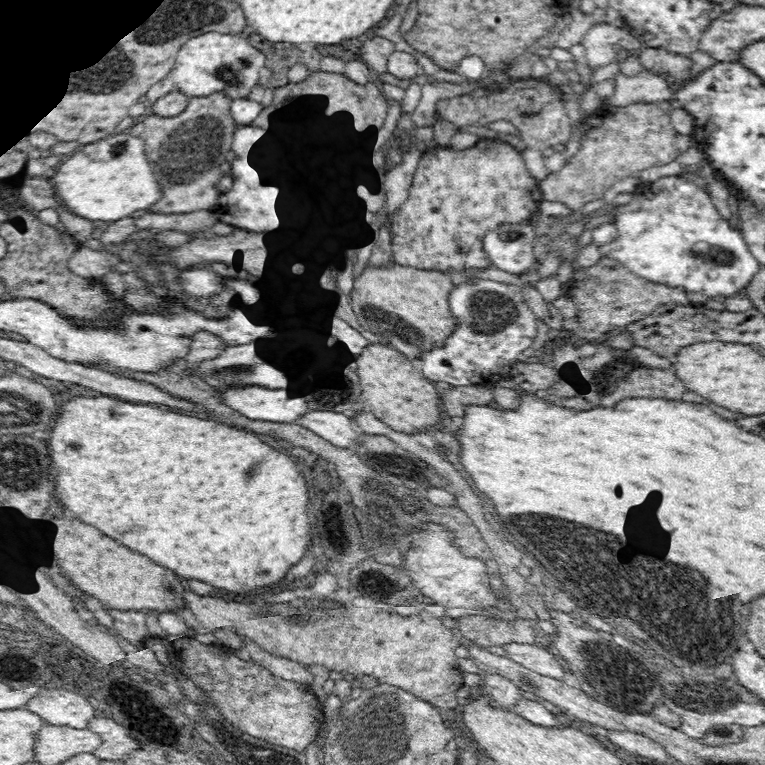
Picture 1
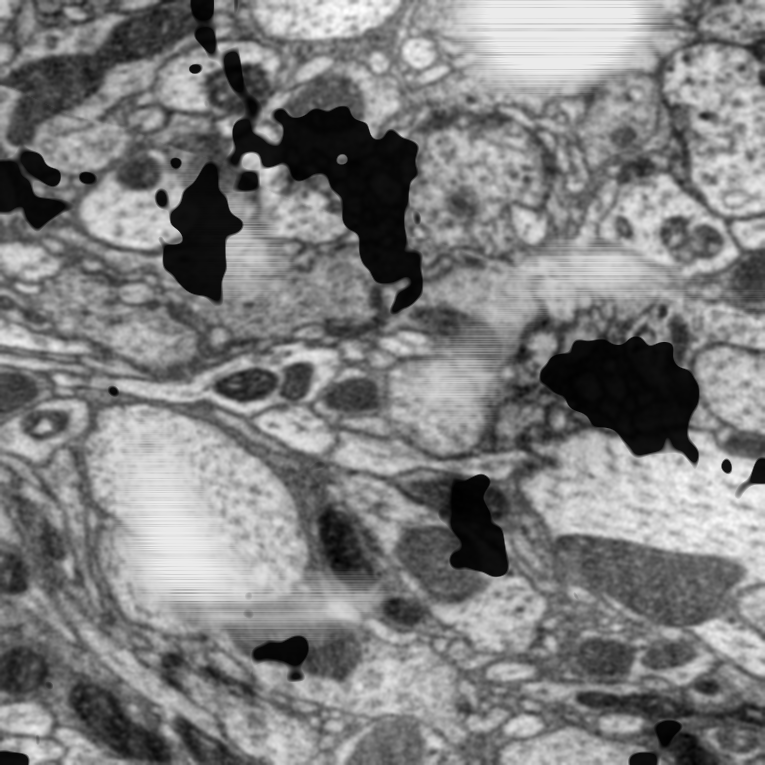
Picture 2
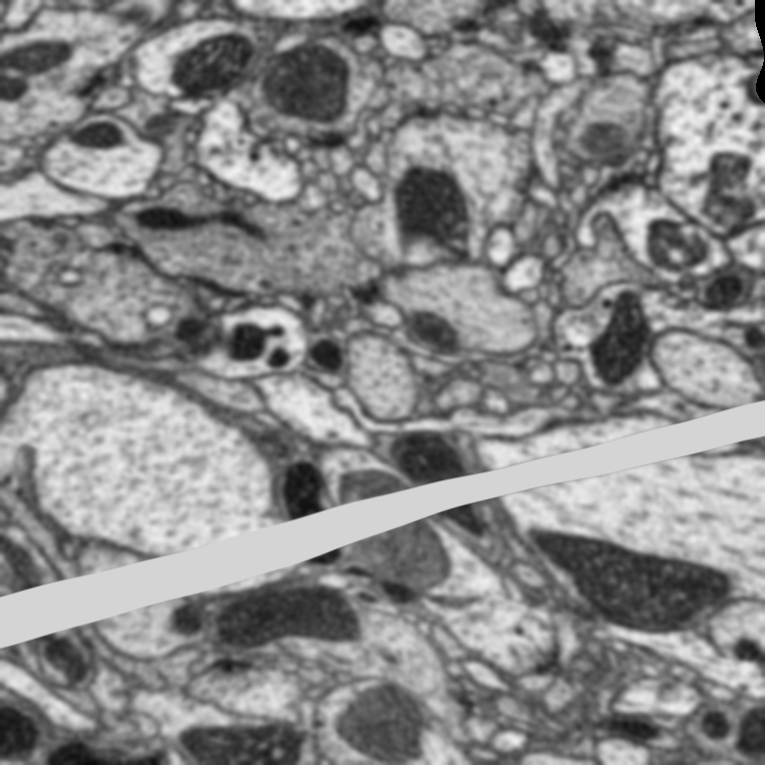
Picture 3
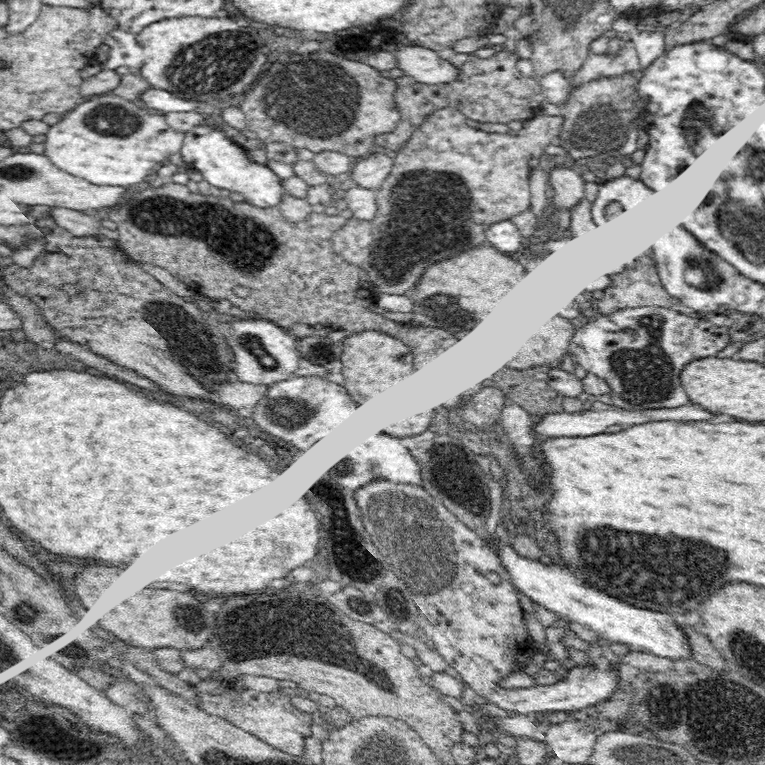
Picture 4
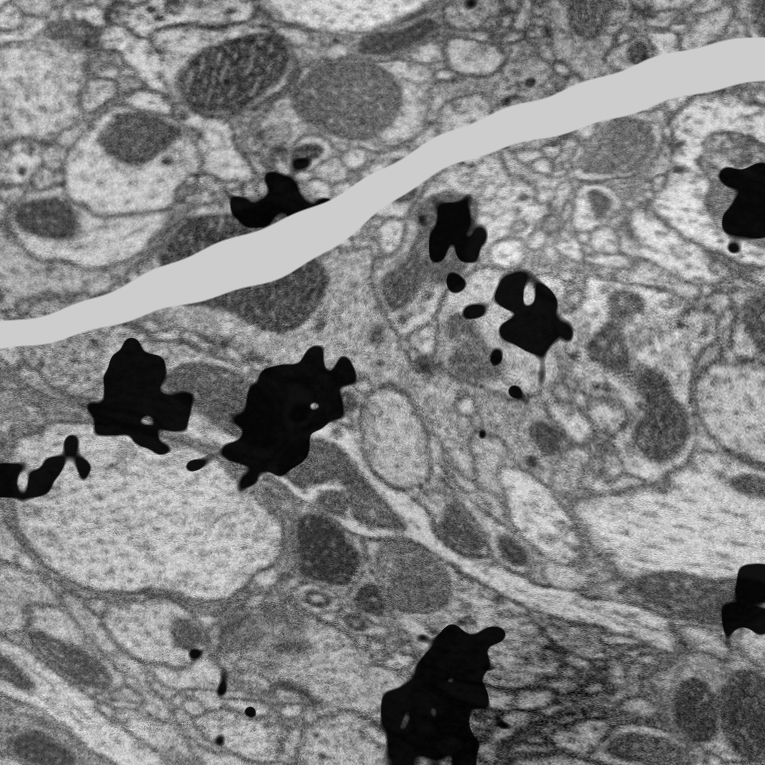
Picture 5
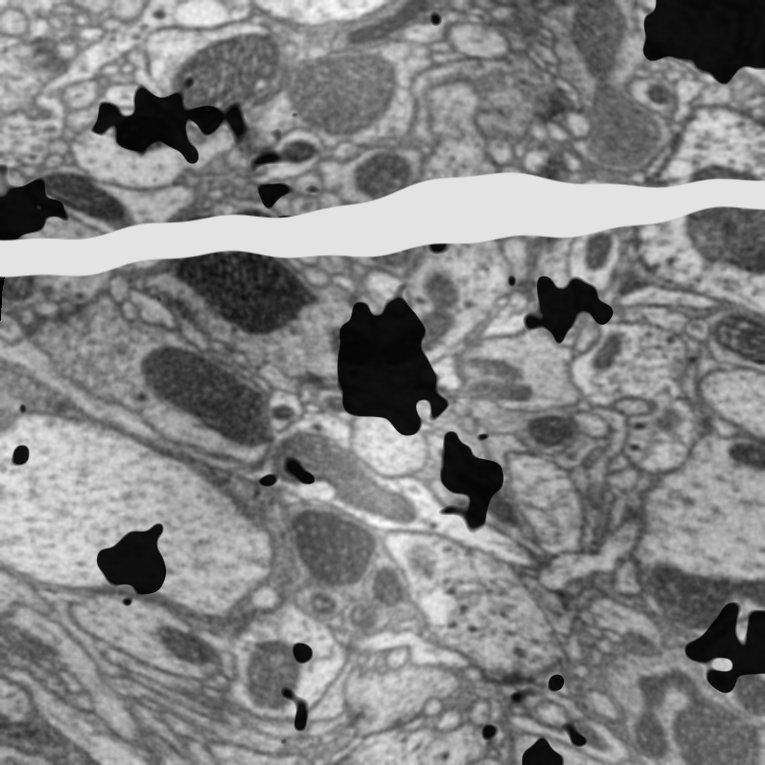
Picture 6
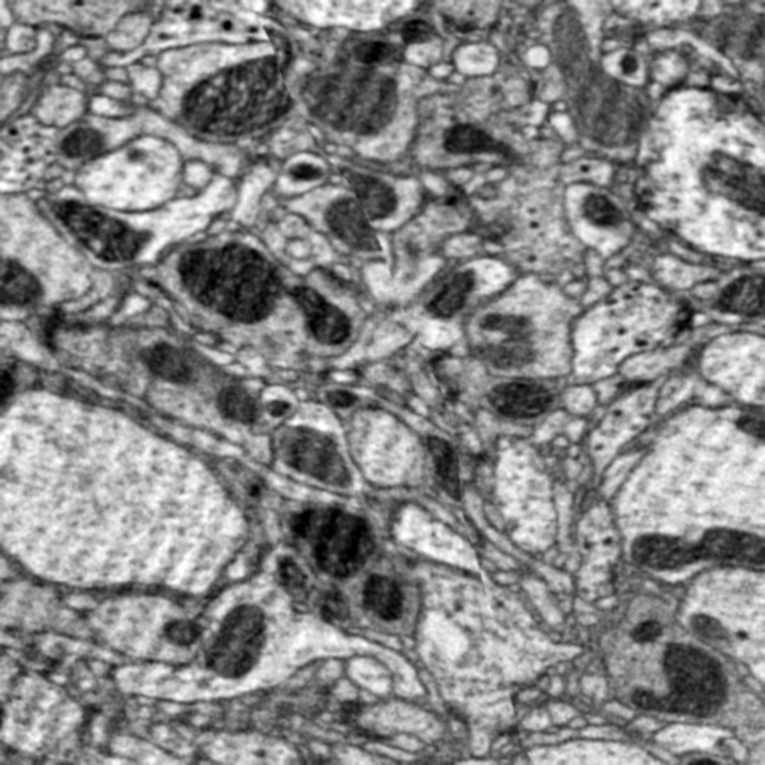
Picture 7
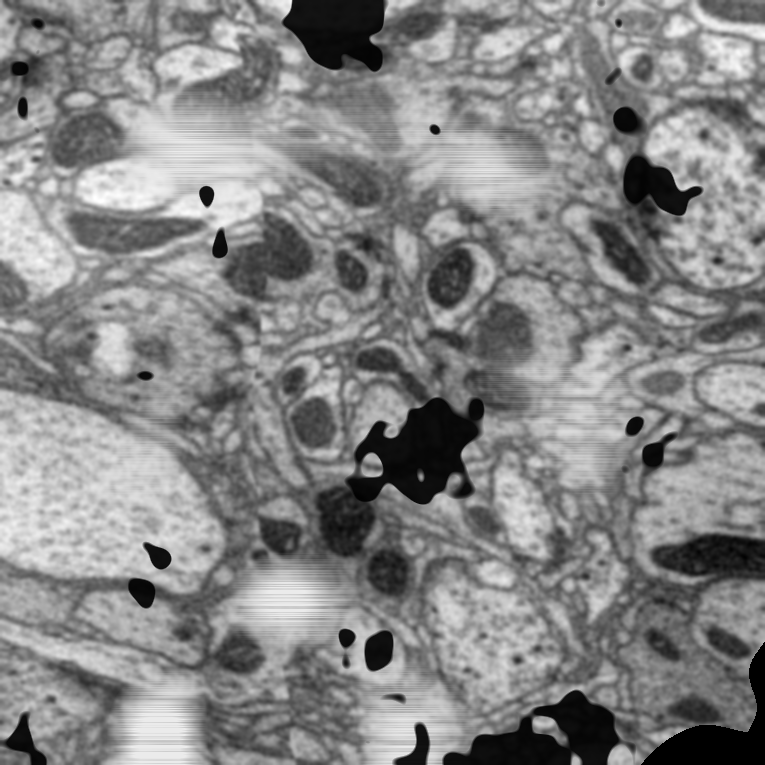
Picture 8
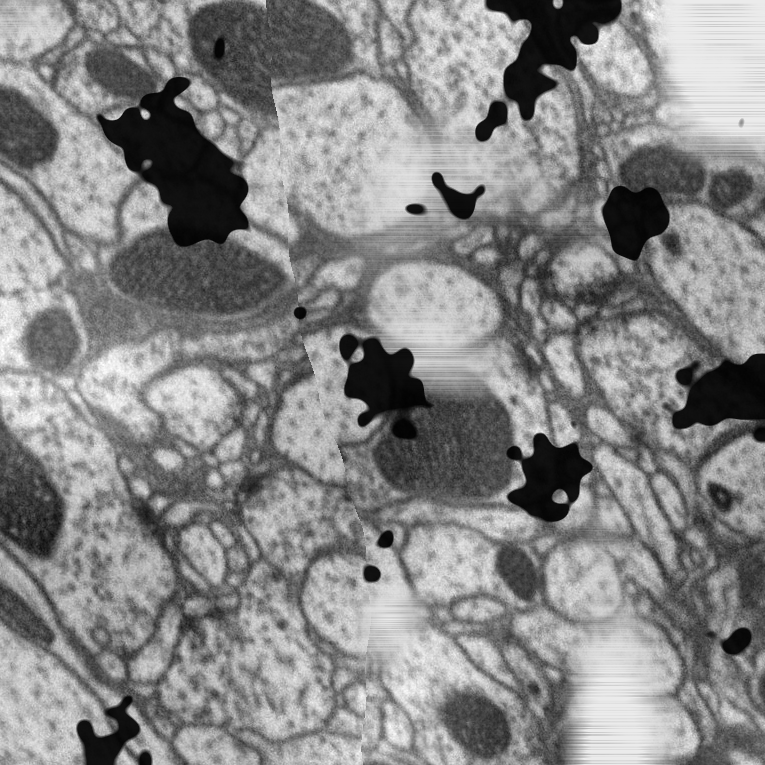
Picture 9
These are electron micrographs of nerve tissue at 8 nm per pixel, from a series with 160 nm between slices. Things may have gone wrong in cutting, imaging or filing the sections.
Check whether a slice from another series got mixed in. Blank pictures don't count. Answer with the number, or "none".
9

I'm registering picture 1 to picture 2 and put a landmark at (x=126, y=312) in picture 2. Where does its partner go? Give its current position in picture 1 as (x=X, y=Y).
(x=67, y=279)

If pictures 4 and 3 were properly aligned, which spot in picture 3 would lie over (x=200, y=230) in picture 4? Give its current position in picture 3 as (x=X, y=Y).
(x=215, y=227)

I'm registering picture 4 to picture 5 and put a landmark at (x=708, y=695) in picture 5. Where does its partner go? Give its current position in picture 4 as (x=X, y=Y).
(x=669, y=695)

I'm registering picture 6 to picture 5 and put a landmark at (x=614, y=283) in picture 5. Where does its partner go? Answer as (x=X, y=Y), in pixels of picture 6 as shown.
(x=613, y=324)

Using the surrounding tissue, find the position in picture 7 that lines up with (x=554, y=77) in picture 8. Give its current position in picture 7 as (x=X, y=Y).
(x=533, y=87)

